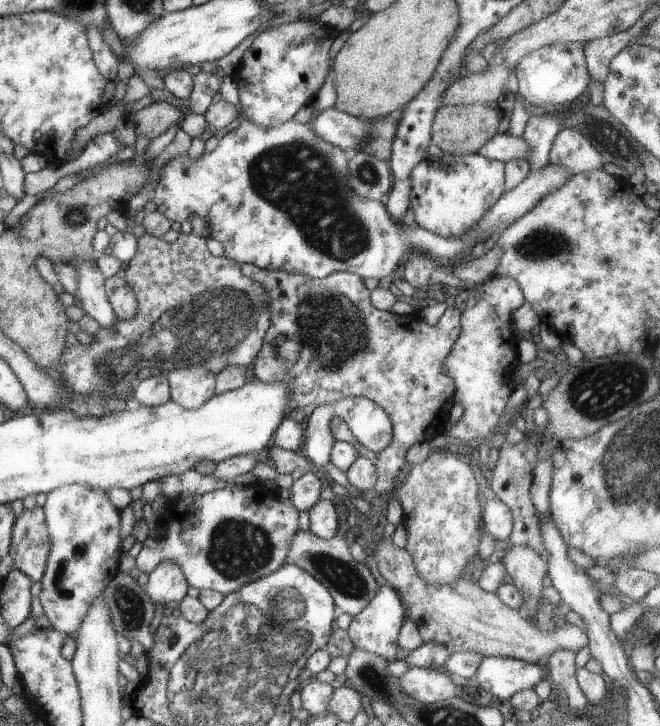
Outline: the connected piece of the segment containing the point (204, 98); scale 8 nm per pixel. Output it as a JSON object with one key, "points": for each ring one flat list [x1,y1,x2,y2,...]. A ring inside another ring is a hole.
{"points":[[195,69,192,72,192,89,187,100,184,102,185,111,202,115,211,104,213,94,221,88,223,77,214,72,206,73]]}

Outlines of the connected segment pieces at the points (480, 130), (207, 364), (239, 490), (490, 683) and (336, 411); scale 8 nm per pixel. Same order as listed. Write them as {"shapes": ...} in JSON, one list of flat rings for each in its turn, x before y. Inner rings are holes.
{"shapes":[[[481,103,468,105,441,105,434,114,430,144,435,144,445,155,460,157,477,153,478,150,497,132,501,113]],[[142,232,136,238,137,248,135,254,128,260,126,269,124,270,124,279,131,287,136,298,136,313,133,318,116,322,109,328,100,327,100,329,93,336,93,343,89,345,81,345,69,347,66,346,62,355,60,356,57,366,52,370,52,374,63,383,68,390,74,393,90,393,99,391,100,393,107,393,108,395,118,395,120,392,127,389,133,389,137,383,136,374,141,368,158,368,164,374,171,369,178,369,181,367,202,366,210,370,213,374,217,374,224,366,227,365,243,365,244,367,254,359,254,356,259,352,263,344,263,335,269,326,268,319,268,299,264,294,264,288,259,283,253,282,250,278,243,276,240,271,240,264,234,260,228,259,221,255,220,257,213,256,208,250,208,244,203,237,193,236,179,232,177,239,174,242,167,243,163,241,162,237,156,237,149,233]],[[228,483,225,488,188,498,176,498,167,503,159,513,164,533,151,538,149,534,134,558,135,567,149,574,162,560,169,559,180,566,189,587,211,589,222,595,236,591,241,585,267,576,285,564,291,537,297,530,298,510,288,500,279,500,277,494,259,484,237,485]],[[483,657,472,678,478,687,500,701,509,699,517,691,533,689,543,679,542,662,528,663,505,657]],[[343,397,314,408,304,429,301,456,317,466,324,466,330,462,330,450,336,441,330,431,330,421,335,416,343,416,351,404,353,400]]]}

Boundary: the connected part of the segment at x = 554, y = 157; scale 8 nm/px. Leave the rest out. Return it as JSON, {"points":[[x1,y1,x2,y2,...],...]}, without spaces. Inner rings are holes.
{"points":[[563,127,555,135,548,152,548,162,566,168,571,175,601,169,602,157,589,139,571,127]]}

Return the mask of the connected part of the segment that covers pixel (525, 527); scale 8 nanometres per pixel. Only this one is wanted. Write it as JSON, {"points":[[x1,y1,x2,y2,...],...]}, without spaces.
{"points":[[506,440,498,450,498,459,496,464,491,467,492,477,487,483,487,491,497,500,503,502,509,507,512,514,512,531,506,538,508,545,523,545,537,551,545,560,547,560,548,552,542,543,540,528,538,526,538,516,534,511,530,501,530,484,532,481,532,472,537,463,535,454,537,447,530,444,527,440,521,440,516,444,510,444]]}

